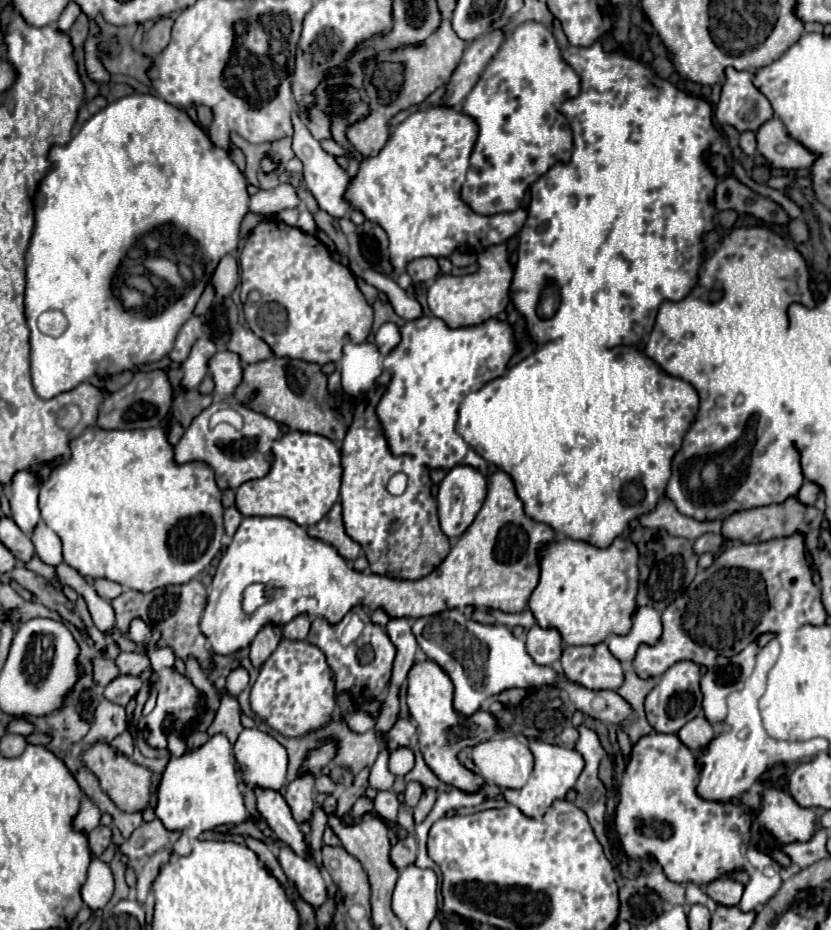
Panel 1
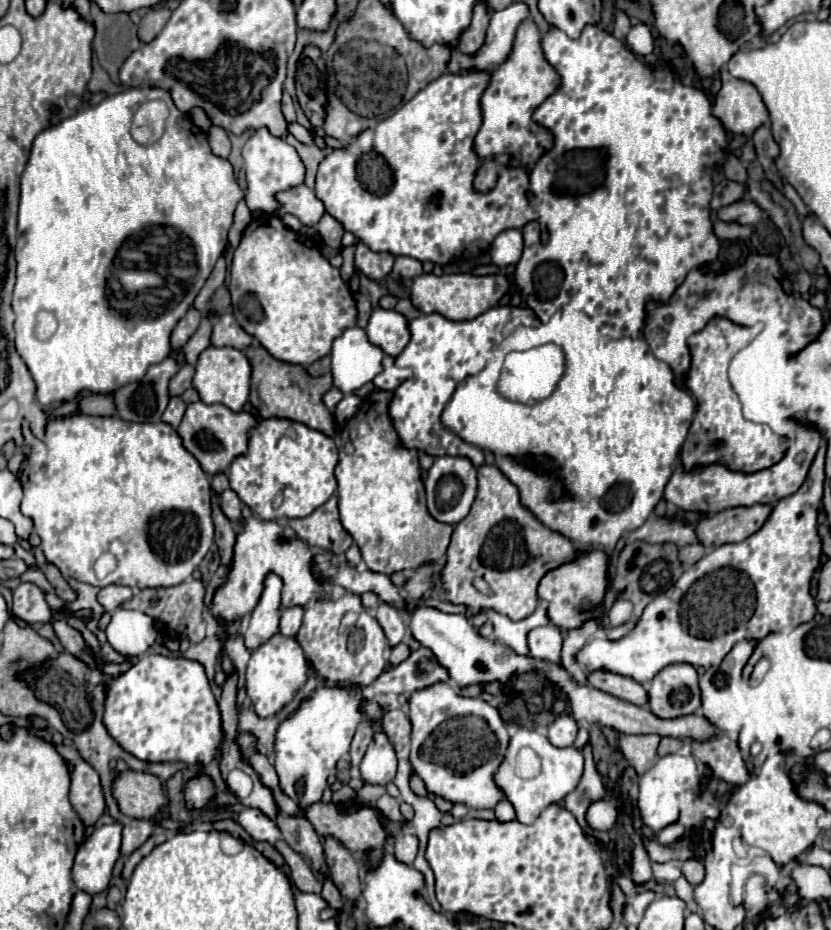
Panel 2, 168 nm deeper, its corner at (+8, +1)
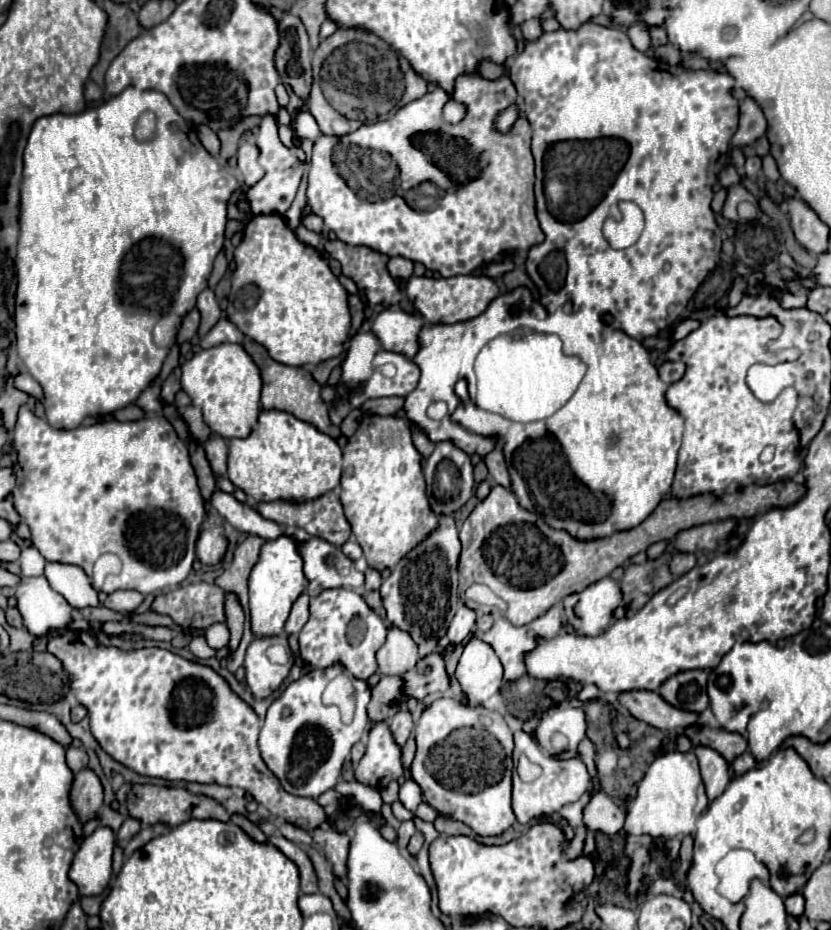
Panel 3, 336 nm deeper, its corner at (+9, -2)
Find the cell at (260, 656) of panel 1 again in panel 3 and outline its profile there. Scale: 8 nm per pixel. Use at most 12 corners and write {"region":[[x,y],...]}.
{"region":[[265,540],[249,576],[255,636],[281,634],[307,588],[297,540]]}

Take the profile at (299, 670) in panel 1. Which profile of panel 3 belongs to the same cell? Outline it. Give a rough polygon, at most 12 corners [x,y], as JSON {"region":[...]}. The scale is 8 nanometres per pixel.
{"region":[[283,636],[255,638],[247,648],[247,684],[255,698],[277,690],[291,668],[271,664],[265,650]]}

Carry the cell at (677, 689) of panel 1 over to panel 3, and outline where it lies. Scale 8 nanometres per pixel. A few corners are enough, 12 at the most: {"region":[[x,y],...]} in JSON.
{"region":[[687,670],[659,694],[681,710],[709,706],[707,674]]}

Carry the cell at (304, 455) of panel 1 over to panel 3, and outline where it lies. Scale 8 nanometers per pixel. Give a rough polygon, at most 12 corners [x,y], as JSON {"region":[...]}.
{"region":[[263,410],[227,444],[227,478],[255,502],[339,486],[339,444]]}

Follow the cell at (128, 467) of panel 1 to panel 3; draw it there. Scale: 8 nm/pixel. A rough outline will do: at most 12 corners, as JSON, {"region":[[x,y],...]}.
{"region":[[23,404],[13,506],[47,562],[177,586],[205,502],[165,416]]}

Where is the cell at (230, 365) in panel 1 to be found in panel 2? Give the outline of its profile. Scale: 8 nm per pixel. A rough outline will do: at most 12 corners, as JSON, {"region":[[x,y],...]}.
{"region":[[232,347],[202,351],[192,379],[204,403],[242,411],[250,363]]}

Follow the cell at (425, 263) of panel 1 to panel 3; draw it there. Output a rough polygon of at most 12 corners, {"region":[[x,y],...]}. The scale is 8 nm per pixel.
{"region":[[389,258],[387,270],[393,278],[413,274],[413,262],[407,258]]}

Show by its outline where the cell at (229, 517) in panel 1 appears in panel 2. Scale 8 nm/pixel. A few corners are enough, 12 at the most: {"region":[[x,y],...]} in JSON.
{"region":[[232,489],[220,495],[220,509],[238,527],[242,503]]}

